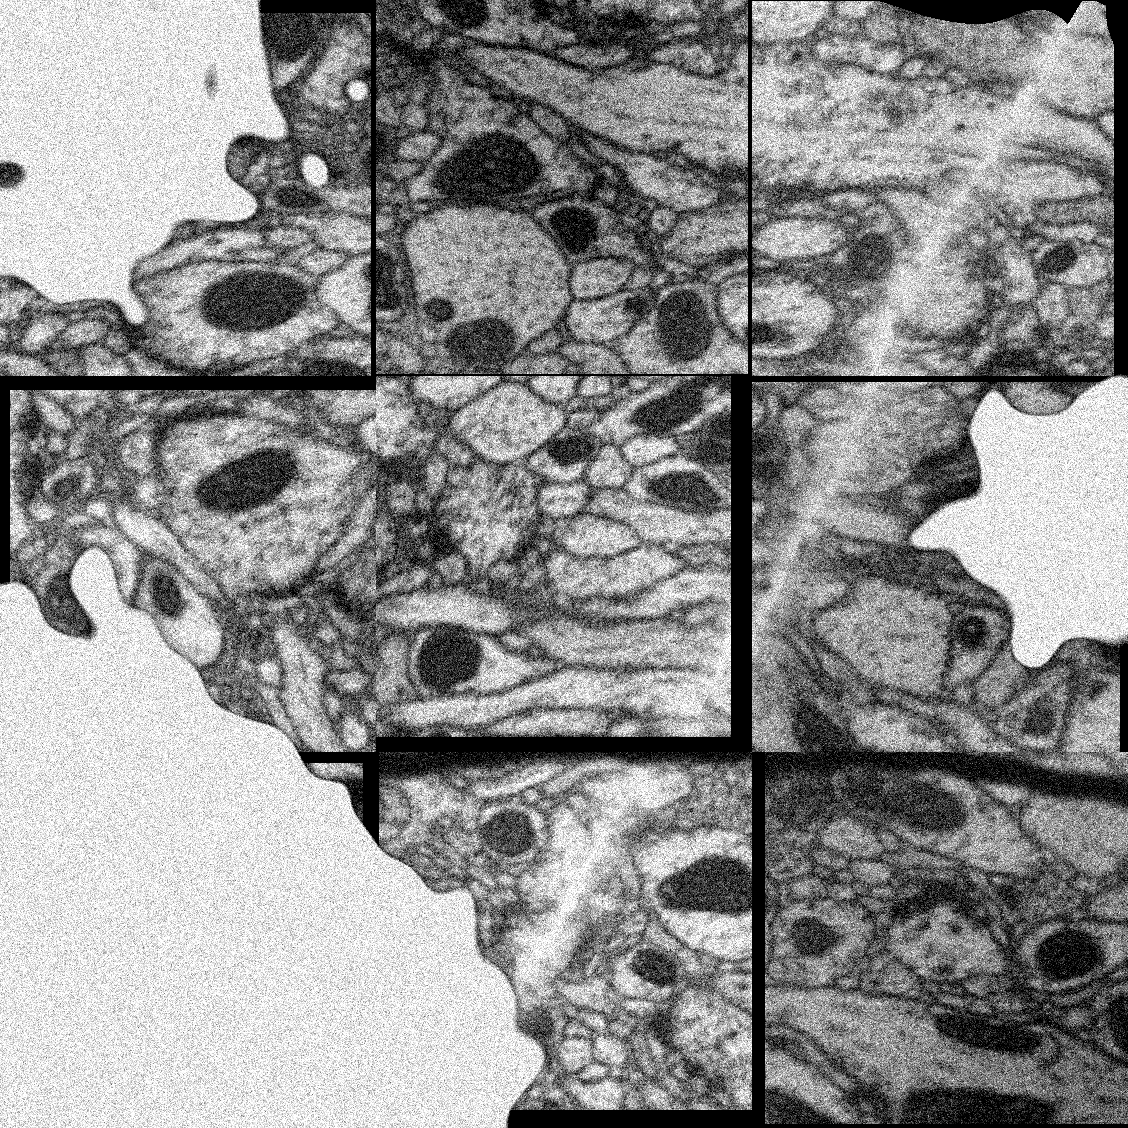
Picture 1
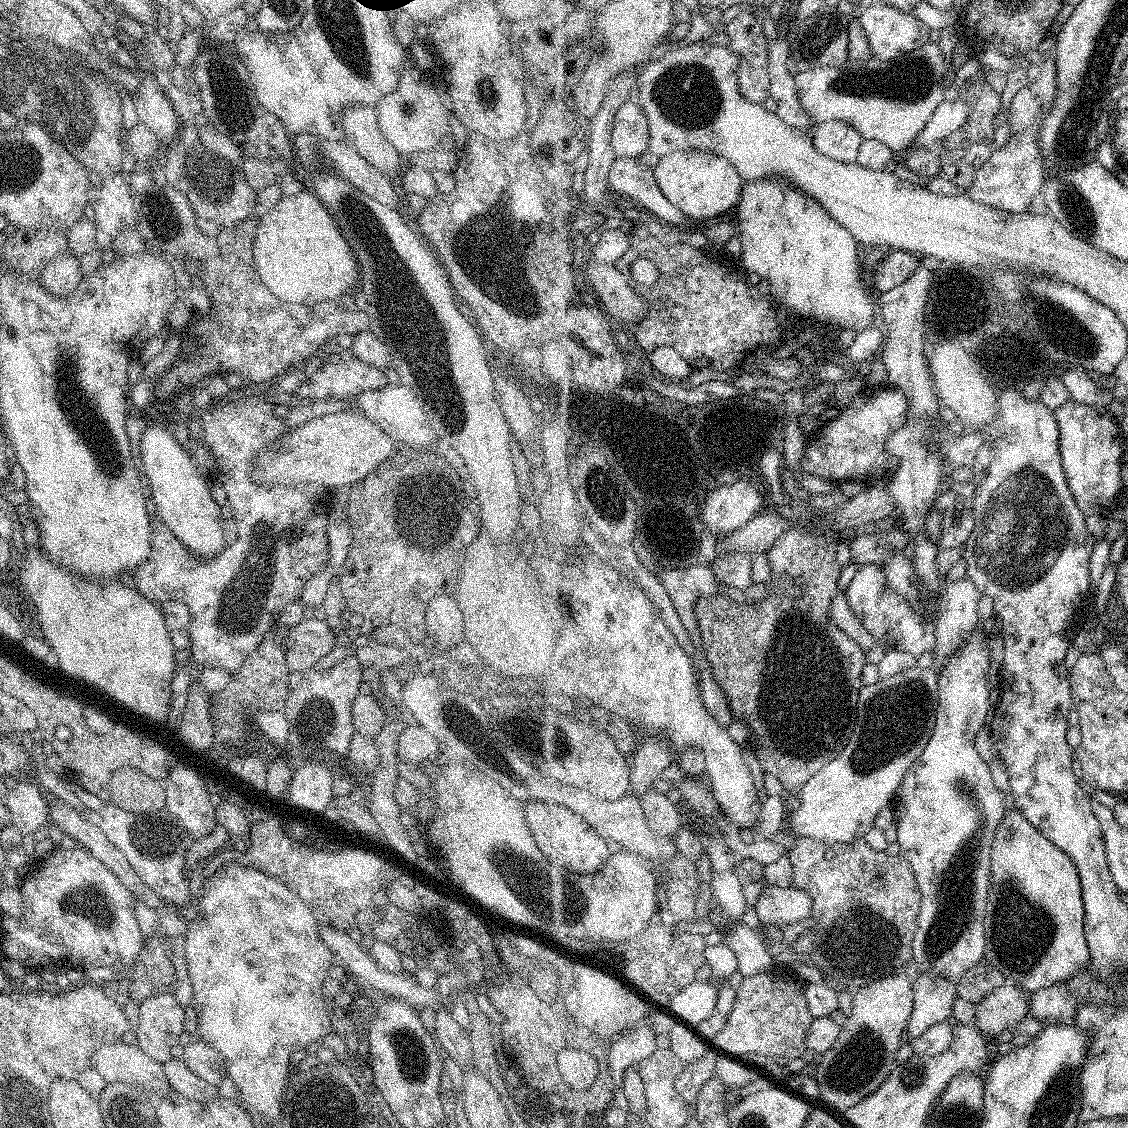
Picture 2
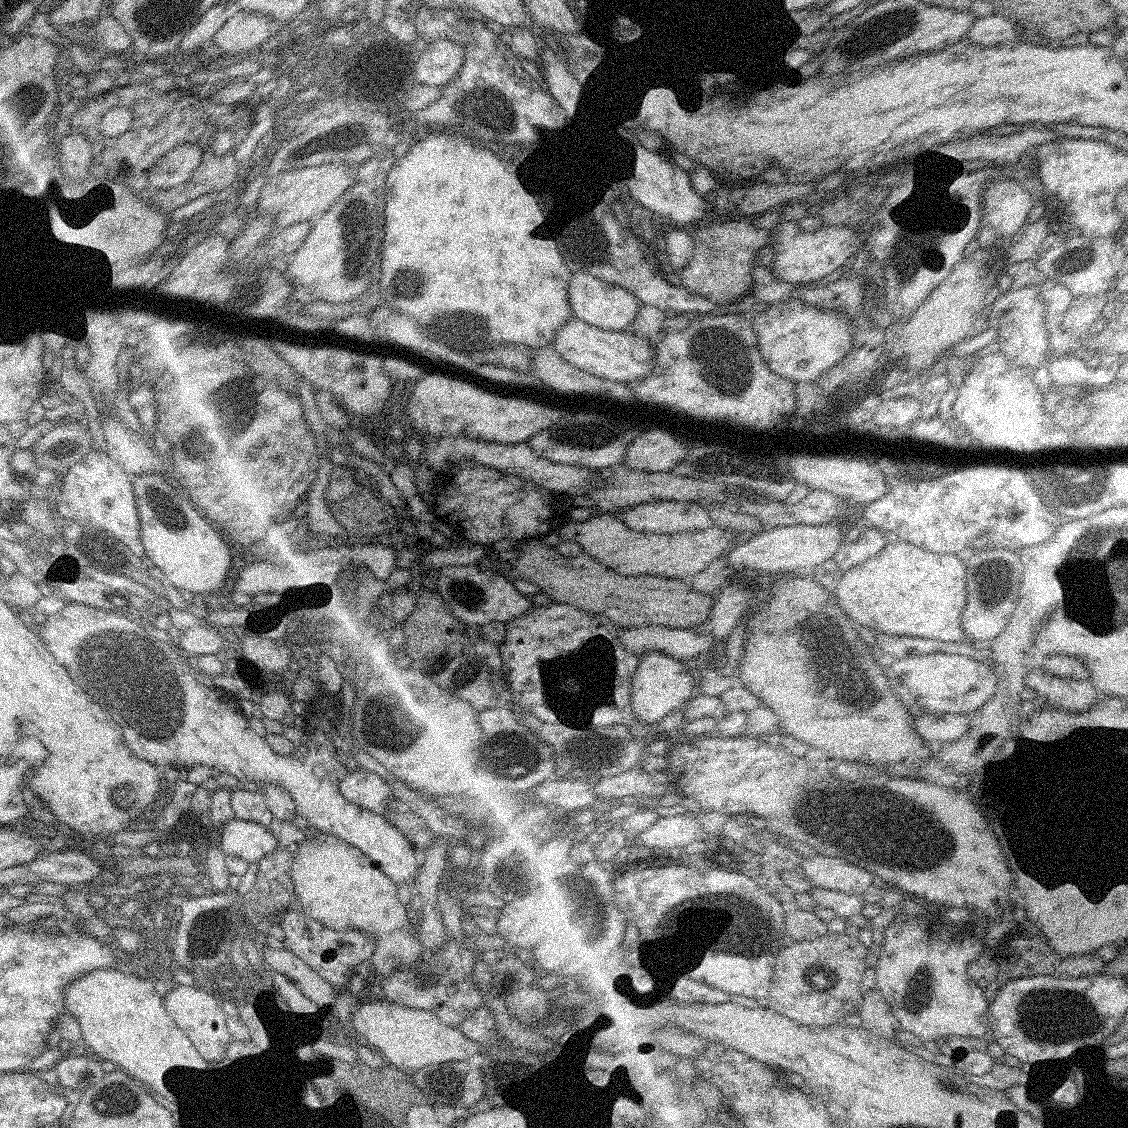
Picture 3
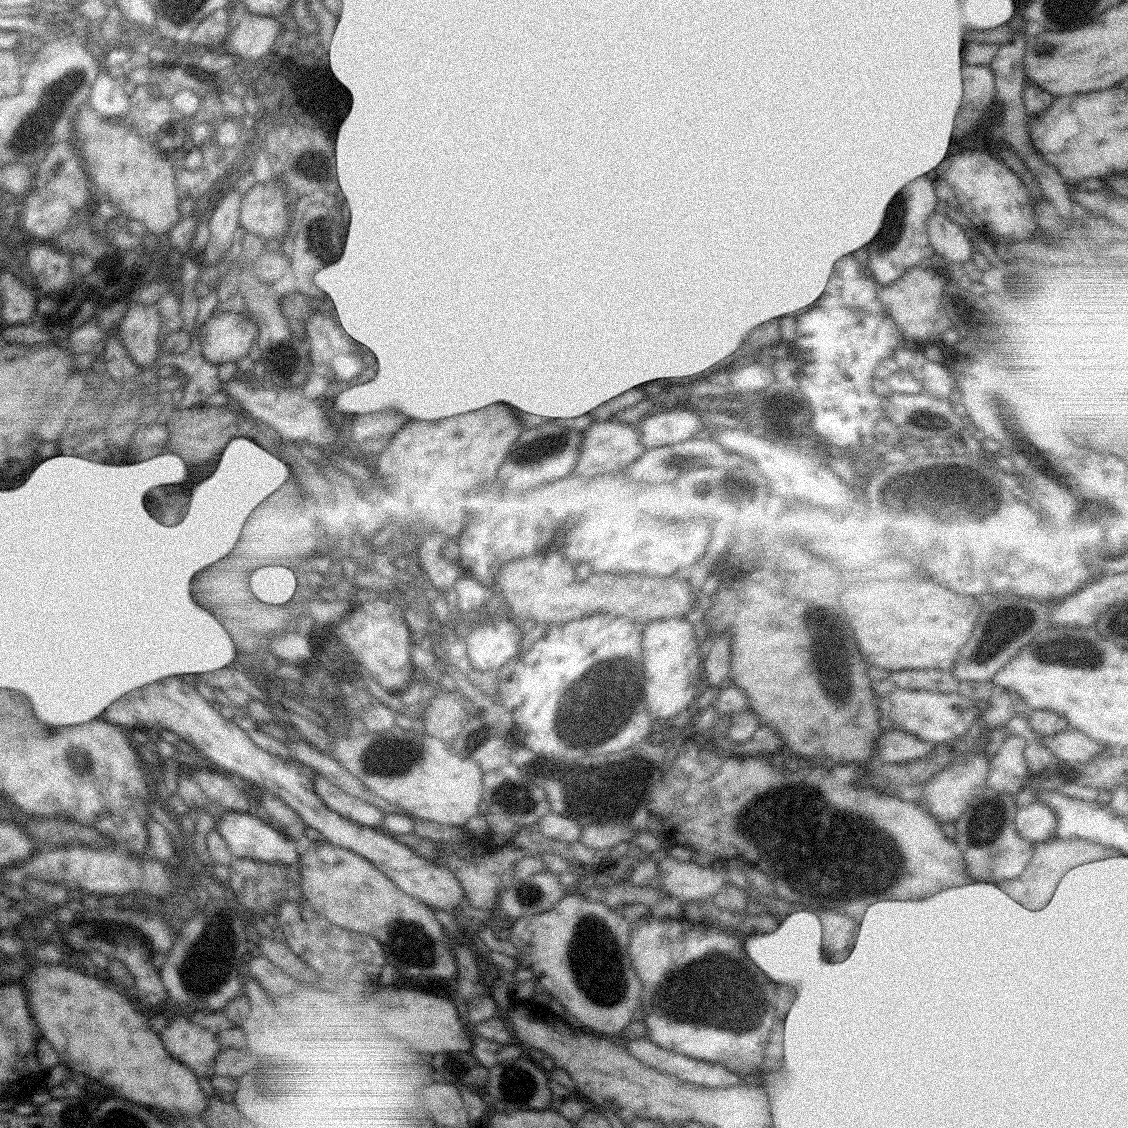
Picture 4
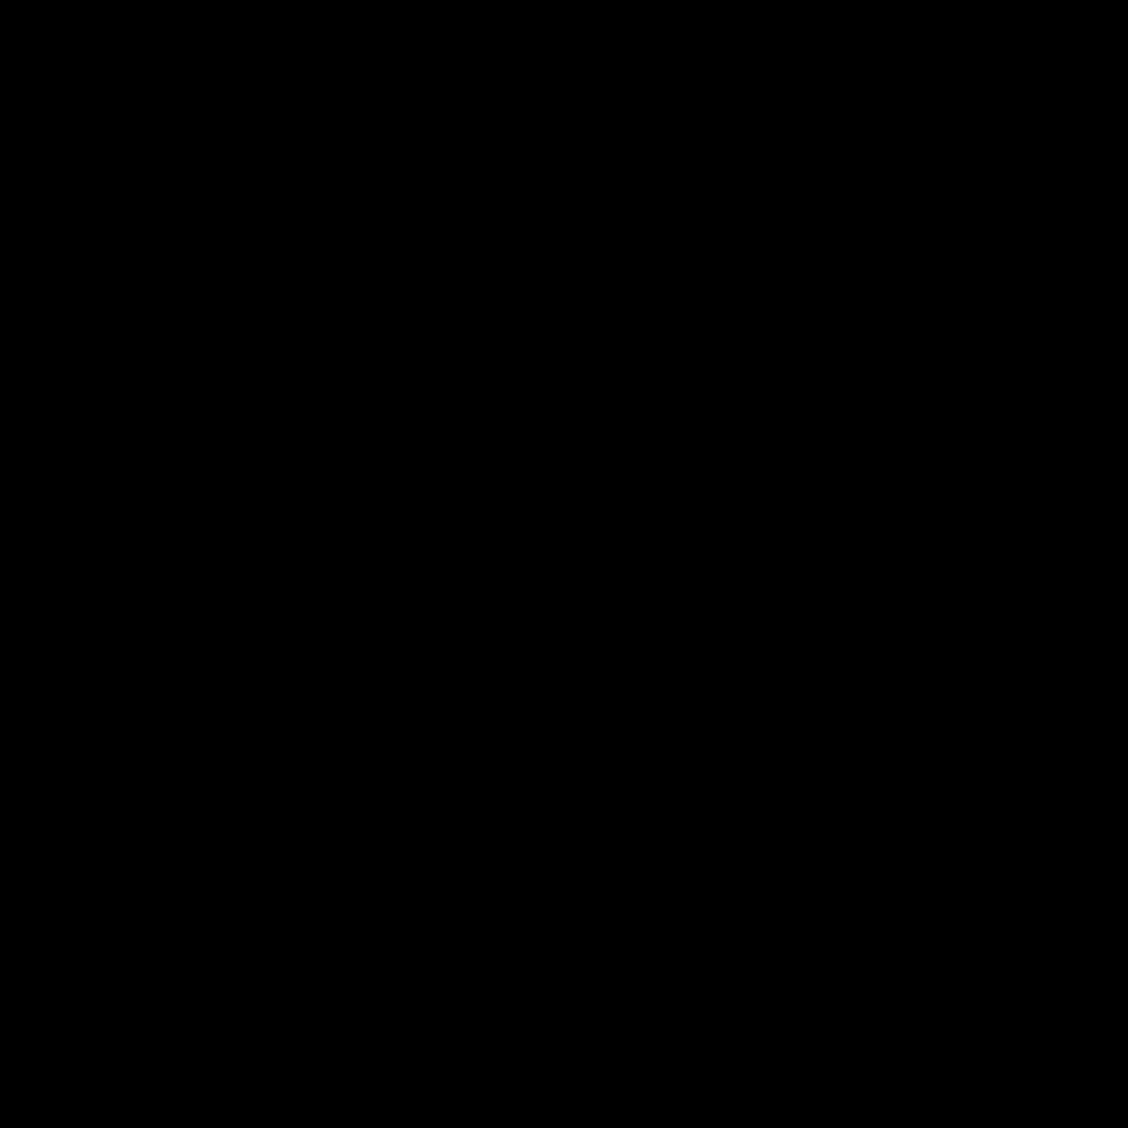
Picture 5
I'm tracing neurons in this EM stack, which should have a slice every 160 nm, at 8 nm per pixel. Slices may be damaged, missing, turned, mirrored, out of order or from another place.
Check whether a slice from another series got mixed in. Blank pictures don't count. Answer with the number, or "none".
2

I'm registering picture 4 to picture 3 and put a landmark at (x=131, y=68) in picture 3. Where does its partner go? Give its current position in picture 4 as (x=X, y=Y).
(x=166, y=47)

